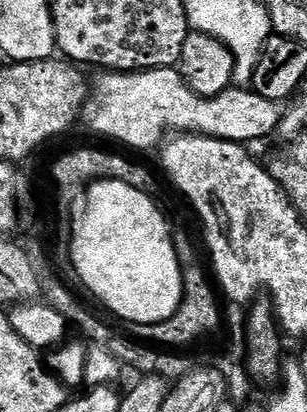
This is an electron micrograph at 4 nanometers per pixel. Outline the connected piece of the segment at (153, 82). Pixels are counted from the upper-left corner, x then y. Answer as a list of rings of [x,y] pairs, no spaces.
[[[176,67],[147,68],[135,72],[112,70],[98,72],[101,73],[91,80],[89,99],[85,101],[83,109],[83,124],[85,120],[86,126],[91,131],[98,132],[101,136],[110,136],[111,139],[118,140],[129,148],[155,147],[156,149],[173,133],[214,136],[216,140],[233,140],[236,144],[248,145],[249,140],[261,140],[269,135],[272,137],[286,113],[286,109],[278,101],[265,98],[263,94],[254,92],[249,86],[231,86],[218,96],[200,96],[187,86],[187,82]]]

